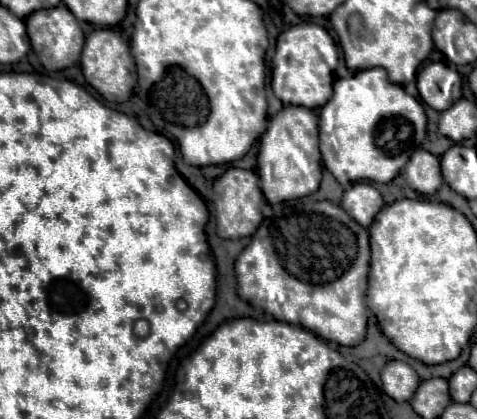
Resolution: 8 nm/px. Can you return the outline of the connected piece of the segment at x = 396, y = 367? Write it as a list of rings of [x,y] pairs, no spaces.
[[[393,360],[381,370],[381,382],[395,402],[409,402],[419,386],[419,376],[409,364]]]

